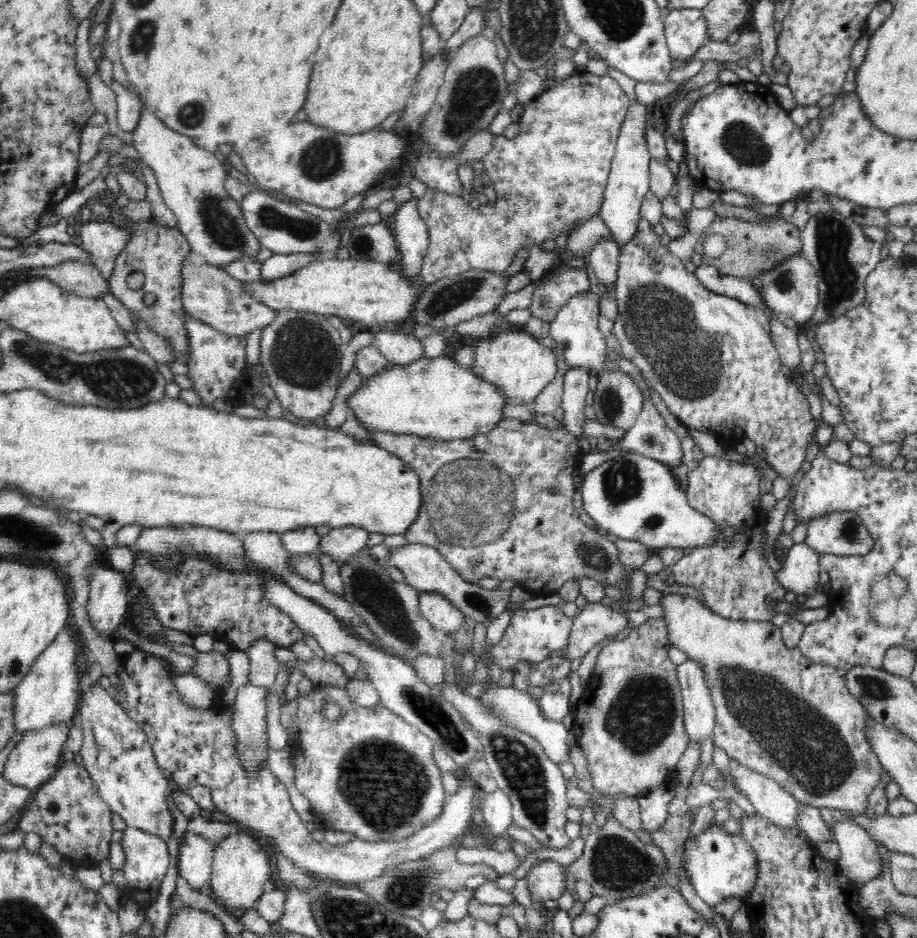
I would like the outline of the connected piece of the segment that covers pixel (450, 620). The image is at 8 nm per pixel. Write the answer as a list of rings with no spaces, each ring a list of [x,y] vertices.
[[[438,592],[418,593],[419,609],[422,616],[434,628],[446,633],[456,632],[464,624],[464,614],[454,606],[450,599],[438,594]]]

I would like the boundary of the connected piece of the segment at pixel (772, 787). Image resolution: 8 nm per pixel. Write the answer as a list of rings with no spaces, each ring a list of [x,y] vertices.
[[[730,758],[729,769],[736,789],[743,792],[758,815],[780,828],[797,828],[799,802],[771,777],[754,772]]]

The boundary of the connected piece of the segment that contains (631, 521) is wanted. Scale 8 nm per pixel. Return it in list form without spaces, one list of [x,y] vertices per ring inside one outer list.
[[[632,452],[606,460],[583,476],[581,495],[584,510],[613,539],[635,540],[653,551],[716,544],[714,520],[689,506],[672,468],[659,460]]]

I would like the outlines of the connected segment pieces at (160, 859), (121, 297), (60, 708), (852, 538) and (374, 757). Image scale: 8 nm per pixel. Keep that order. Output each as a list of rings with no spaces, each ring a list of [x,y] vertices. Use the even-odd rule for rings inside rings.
[[[127,827],[123,830],[123,833],[124,838],[121,846],[126,856],[126,862],[122,866],[126,878],[124,888],[130,888],[130,896],[144,908],[155,898],[158,898],[162,879],[166,876],[168,868],[170,868],[170,852],[168,852],[166,842],[156,834],[150,834],[132,827]]]
[[[109,190],[102,194],[98,193],[96,197],[99,197],[100,202],[112,209],[108,222],[112,223],[114,227],[128,229],[130,237],[132,237],[114,262],[114,270],[107,280],[109,293],[120,304],[124,304],[124,307],[135,314],[150,330],[158,336],[163,336],[169,342],[172,355],[176,359],[182,358],[190,350],[186,319],[184,319],[185,310],[182,305],[182,262],[192,256],[188,240],[178,226],[165,228],[158,226],[153,220],[138,222],[127,220],[122,215],[122,207],[116,205]],[[134,272],[142,272],[145,276],[144,285],[140,290],[132,290],[127,284],[126,278]]]
[[[72,625],[64,627],[46,650],[38,655],[28,674],[22,677],[14,689],[14,723],[18,733],[50,728],[54,724],[64,724],[64,722],[71,723],[81,698],[78,695],[81,651],[76,639]]]
[[[841,511],[818,516],[807,524],[805,543],[818,555],[864,556],[874,540],[857,512]]]
[[[328,685],[321,688],[314,688],[308,694],[300,696],[295,702],[298,704],[298,734],[291,751],[291,766],[294,768],[294,787],[302,793],[302,796],[305,796],[313,812],[322,820],[324,828],[351,832],[357,839],[366,842],[380,842],[380,840],[390,840],[394,842],[414,835],[414,832],[420,830],[420,828],[428,824],[428,822],[431,822],[432,819],[435,819],[442,812],[448,795],[443,788],[442,772],[431,763],[435,744],[430,738],[427,738],[426,735],[419,732],[412,724],[406,723],[402,717],[398,717],[398,715],[388,711],[382,704],[366,707],[352,703],[345,687]],[[328,700],[336,702],[344,712],[344,715],[338,721],[328,721],[328,719],[322,715],[322,708],[324,708],[324,704],[326,704]]]

